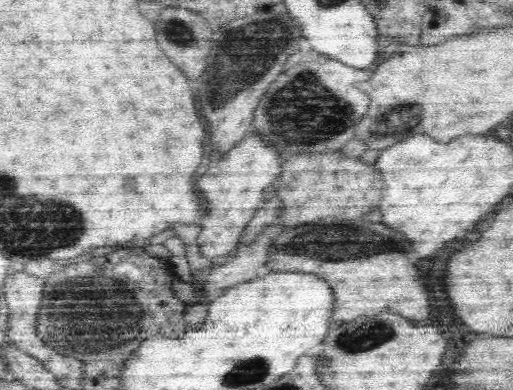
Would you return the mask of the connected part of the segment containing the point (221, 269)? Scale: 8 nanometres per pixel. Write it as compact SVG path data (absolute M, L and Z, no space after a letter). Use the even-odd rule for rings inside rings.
M270 226L262 236L256 238L250 246L246 246L237 252L228 262L214 267L205 276L201 290L202 300L209 302L218 298L223 290L235 284L250 281L256 278L262 266L262 256L266 256L266 248L270 244L270 234L274 234L280 226Z

